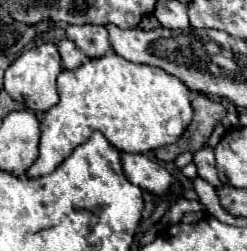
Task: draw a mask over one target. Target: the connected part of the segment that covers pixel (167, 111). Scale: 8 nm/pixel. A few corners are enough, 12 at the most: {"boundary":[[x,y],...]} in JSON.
{"boundary":[[118,54],[58,74],[28,176],[94,130],[120,152],[174,144],[180,78]]}

